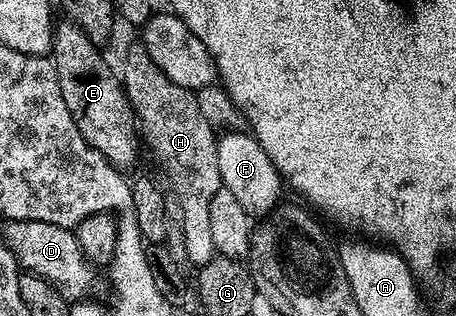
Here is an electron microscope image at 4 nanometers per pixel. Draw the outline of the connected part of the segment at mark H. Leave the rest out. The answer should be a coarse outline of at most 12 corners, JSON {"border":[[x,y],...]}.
{"border":[[136,45],[119,78],[181,210],[185,259],[217,255],[218,136]]}

